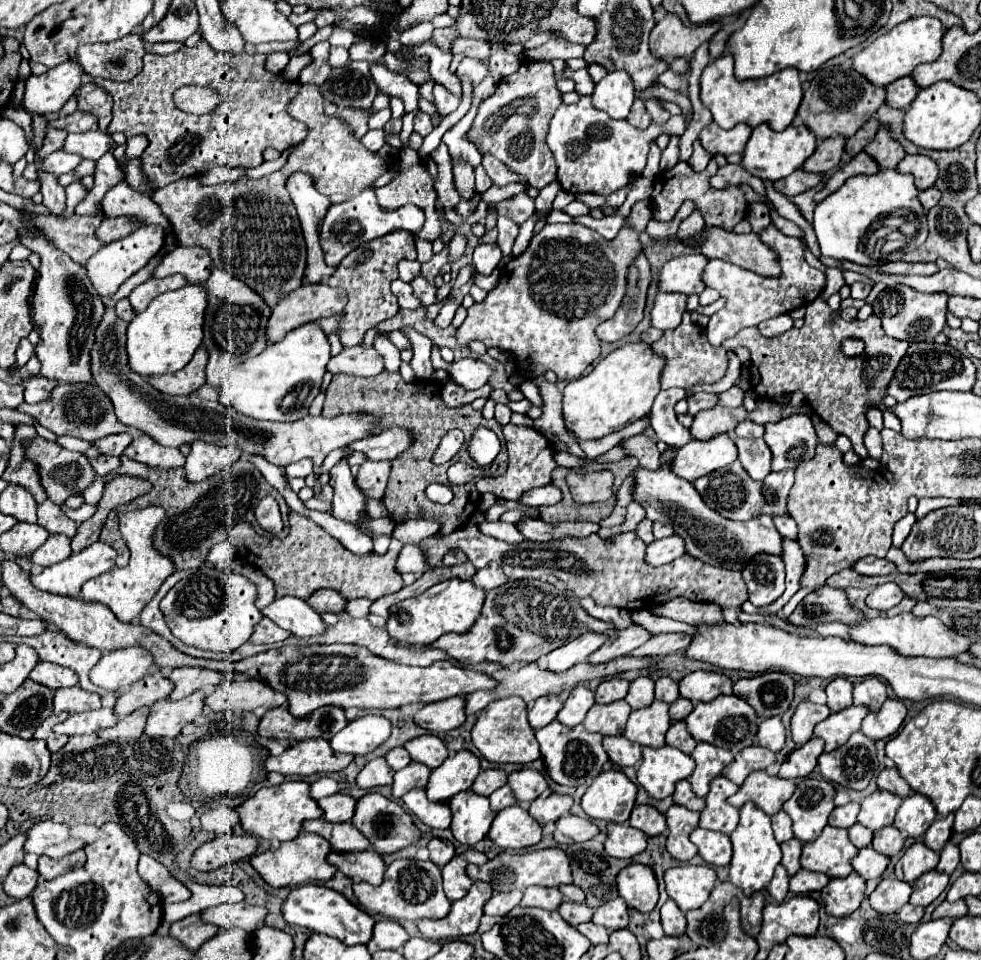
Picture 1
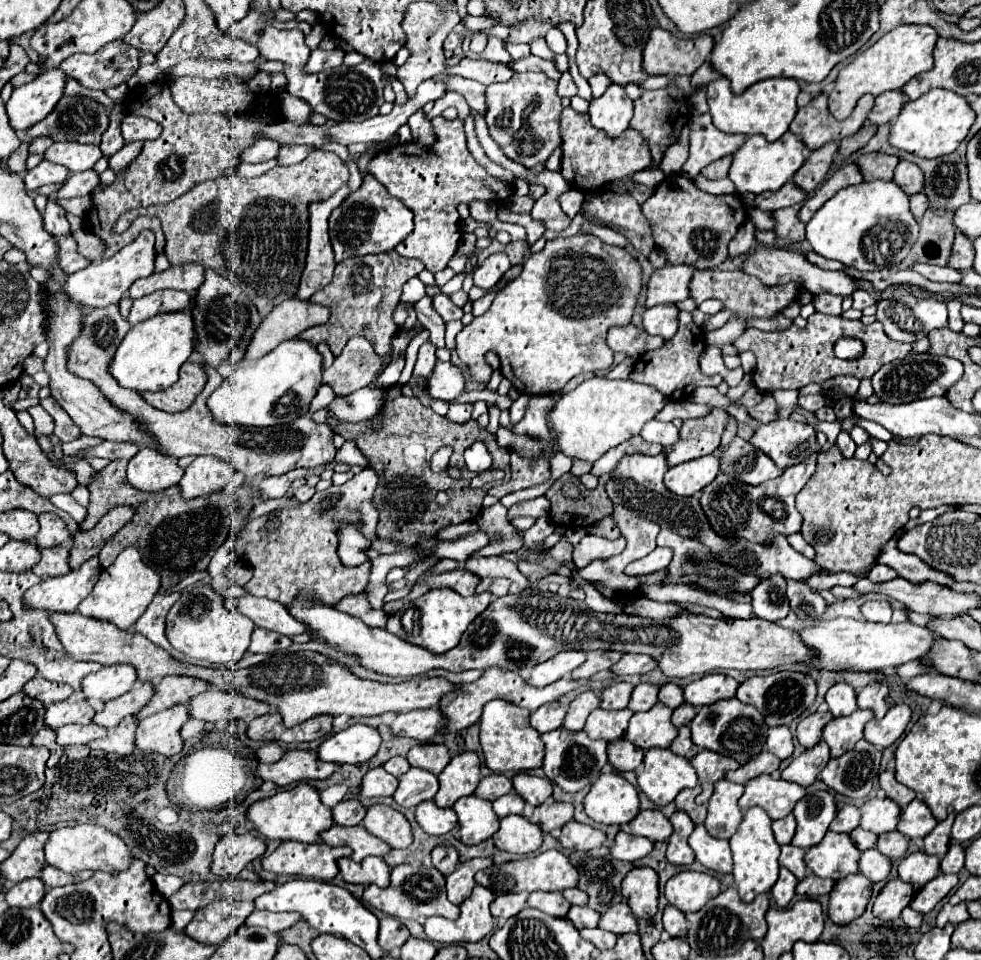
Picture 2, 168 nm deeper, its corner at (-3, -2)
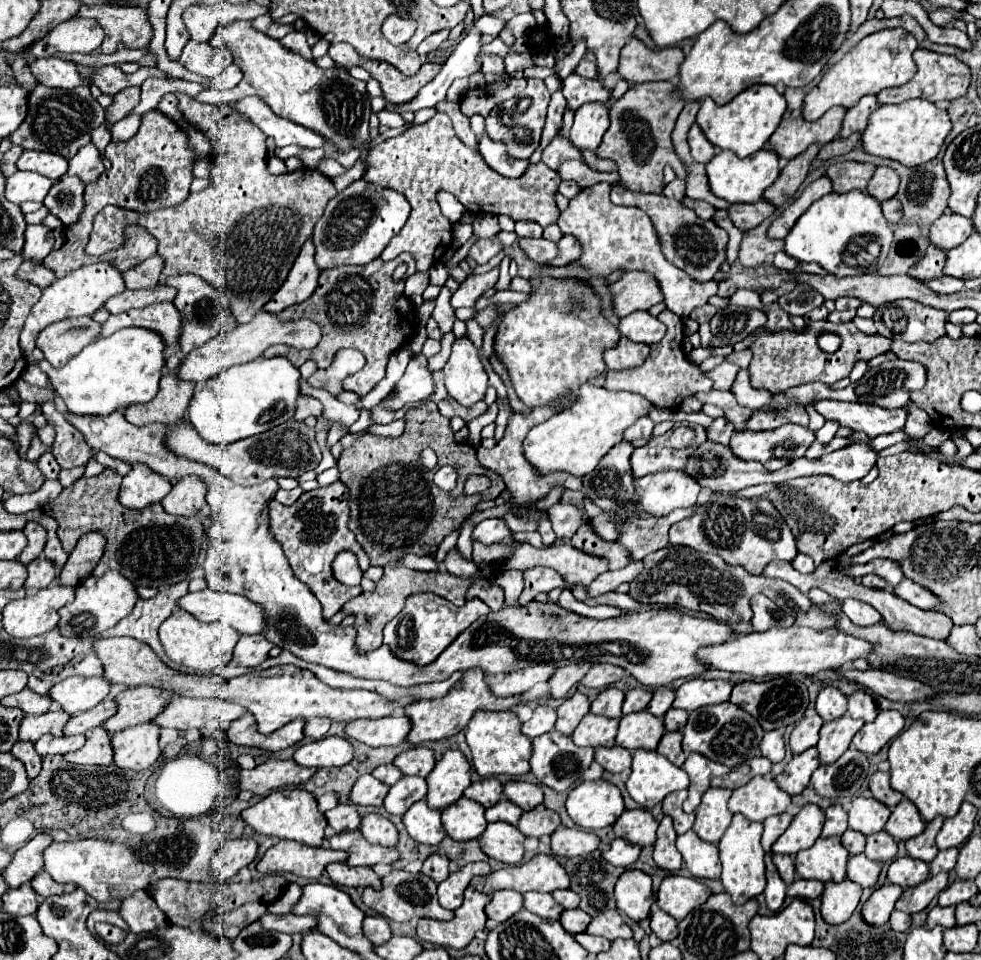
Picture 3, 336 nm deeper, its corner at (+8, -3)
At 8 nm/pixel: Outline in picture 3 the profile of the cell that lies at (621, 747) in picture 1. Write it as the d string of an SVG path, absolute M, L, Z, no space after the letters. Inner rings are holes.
M619 746L611 748L595 748L595 760L607 770L607 772L623 772L631 768L631 752Z

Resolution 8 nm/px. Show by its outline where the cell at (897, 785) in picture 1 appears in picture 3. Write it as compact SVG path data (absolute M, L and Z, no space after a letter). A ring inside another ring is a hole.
M875 772L869 780L869 790L871 790L873 798L887 804L889 808L895 808L903 798L903 794L899 794L897 790L893 790L889 786L889 772Z

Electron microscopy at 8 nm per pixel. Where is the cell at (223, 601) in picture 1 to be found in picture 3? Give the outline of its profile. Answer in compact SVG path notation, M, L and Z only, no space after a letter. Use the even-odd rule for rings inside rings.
M179 610L175 614L171 614L161 626L159 626L159 638L161 644L165 648L165 654L181 664L187 666L199 674L209 674L215 668L221 668L225 664L229 664L231 656L233 656L233 648L239 640L239 634L235 634L235 630L231 630L231 626L213 622L213 624L203 624L195 618L191 618L187 612Z

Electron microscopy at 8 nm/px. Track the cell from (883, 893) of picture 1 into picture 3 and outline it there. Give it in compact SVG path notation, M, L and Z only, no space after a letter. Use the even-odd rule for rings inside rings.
M883 884L881 888L877 888L871 898L863 904L863 918L867 924L873 924L873 926L883 926L891 912L895 910L895 902L897 898L903 894L903 888L897 886L897 884Z

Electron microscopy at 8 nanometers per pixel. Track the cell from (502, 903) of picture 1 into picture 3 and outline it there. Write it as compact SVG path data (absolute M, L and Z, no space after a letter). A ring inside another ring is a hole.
M499 890L493 894L485 912L489 918L493 918L497 922L505 922L513 914L517 914L521 908L523 908L523 894L519 894L515 890Z

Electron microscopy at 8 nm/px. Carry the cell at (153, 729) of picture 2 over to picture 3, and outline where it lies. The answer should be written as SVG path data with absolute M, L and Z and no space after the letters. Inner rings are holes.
M153 722L133 726L111 736L113 762L125 770L145 770L157 762L159 750L159 728Z

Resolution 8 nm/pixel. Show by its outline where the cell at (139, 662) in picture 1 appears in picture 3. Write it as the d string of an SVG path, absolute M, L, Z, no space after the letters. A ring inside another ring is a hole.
M71 676L49 690L49 698L61 706L69 716L95 708L107 694L109 682L105 678Z

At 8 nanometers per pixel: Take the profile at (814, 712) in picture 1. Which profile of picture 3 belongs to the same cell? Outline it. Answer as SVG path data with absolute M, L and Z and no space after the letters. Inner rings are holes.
M819 716L803 718L795 726L795 730L791 732L791 738L789 738L789 746L791 746L793 754L801 754L807 748L813 748L819 742L819 730L821 730L821 726L823 726L823 720Z

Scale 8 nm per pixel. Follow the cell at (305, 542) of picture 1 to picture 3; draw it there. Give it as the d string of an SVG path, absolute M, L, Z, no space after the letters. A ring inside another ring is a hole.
M333 482L329 486L303 492L299 500L291 506L283 506L273 500L269 504L269 518L271 518L271 532L281 542L295 578L307 584L309 590L317 596L317 600L323 606L325 620L337 614L345 602L361 594L361 588L349 588L337 582L333 578L331 568L334 557L342 550L349 550L357 556L358 564L363 572L370 567L367 554L359 550L355 536L351 536L351 530L347 530L347 486L343 486L343 482Z

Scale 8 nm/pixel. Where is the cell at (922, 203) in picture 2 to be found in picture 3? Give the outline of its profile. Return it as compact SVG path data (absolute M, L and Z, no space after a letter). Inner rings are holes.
M891 198L891 200L883 202L883 204L881 204L881 210L883 210L883 216L887 218L887 222L889 222L891 226L893 226L893 224L897 224L897 222L899 222L899 218L903 216L901 204L899 204L899 200L895 200L895 198Z

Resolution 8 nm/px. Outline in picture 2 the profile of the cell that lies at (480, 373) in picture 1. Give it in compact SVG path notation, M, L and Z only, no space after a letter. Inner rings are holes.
M438 361L434 375L428 379L428 391L432 397L454 401L464 393L464 371L454 363Z

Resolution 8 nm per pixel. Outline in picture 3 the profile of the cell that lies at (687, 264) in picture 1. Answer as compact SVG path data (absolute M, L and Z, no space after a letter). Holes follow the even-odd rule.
M623 274L611 286L611 308L619 318L637 310L649 310L659 302L663 302L663 294L659 294L659 286L655 286L655 280L649 274Z

